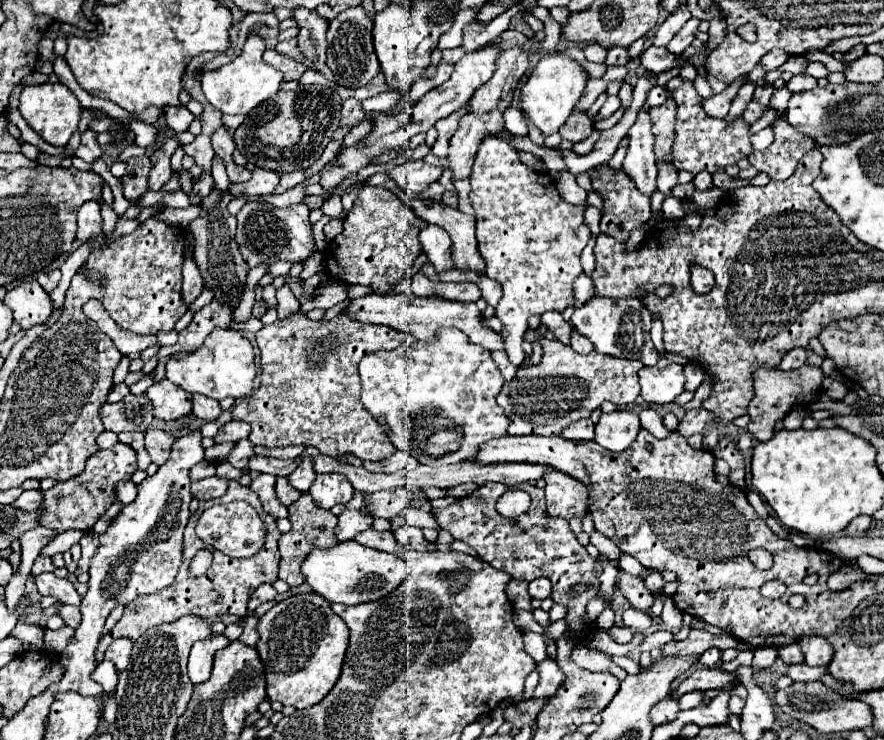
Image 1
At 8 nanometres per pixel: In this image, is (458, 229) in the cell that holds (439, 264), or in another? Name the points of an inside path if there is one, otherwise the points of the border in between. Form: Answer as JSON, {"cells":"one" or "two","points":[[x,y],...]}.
{"cells":"two","points":[[427,223],[438,224],[439,227],[445,228],[445,231],[450,235],[452,239],[451,257],[453,269]]}

